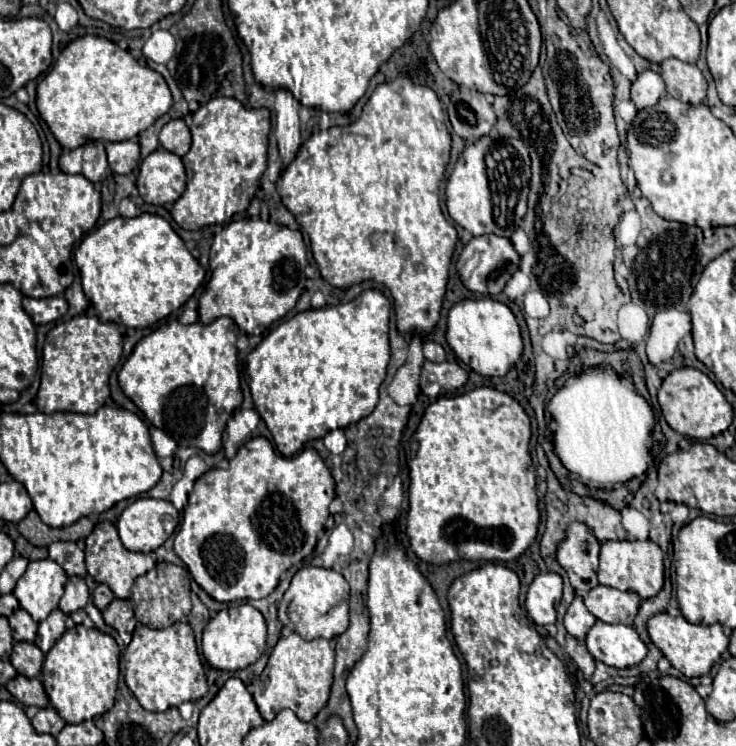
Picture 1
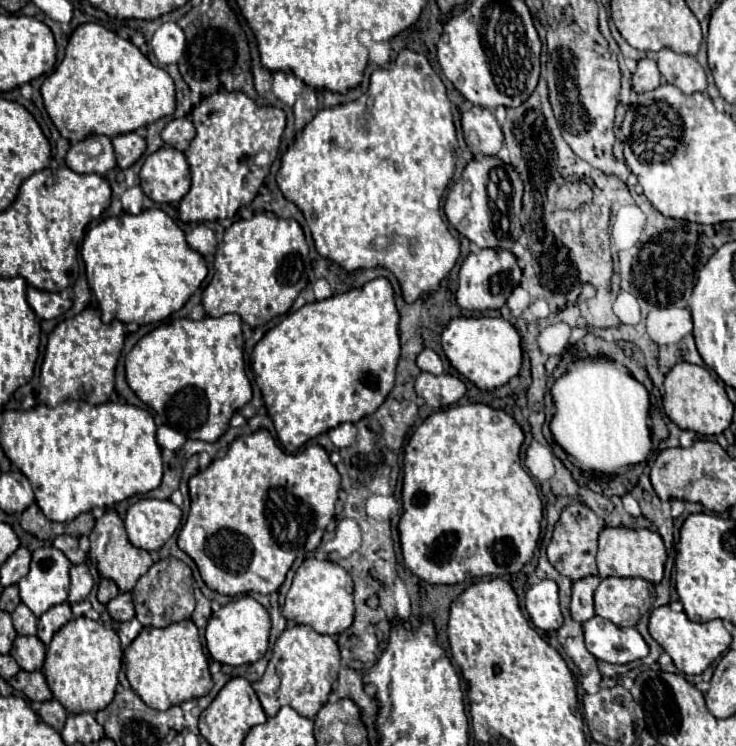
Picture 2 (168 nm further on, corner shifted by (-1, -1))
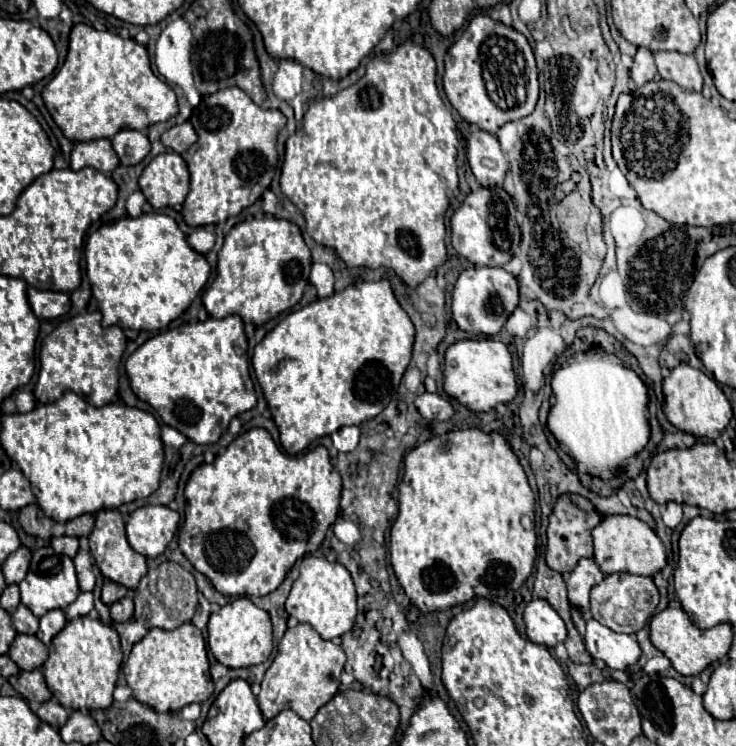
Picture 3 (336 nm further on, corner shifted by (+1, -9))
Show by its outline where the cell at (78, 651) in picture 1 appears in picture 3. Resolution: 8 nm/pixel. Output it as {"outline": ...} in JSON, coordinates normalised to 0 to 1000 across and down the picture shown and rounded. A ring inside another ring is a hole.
{"outline":[[[106,827],[71,857],[68,878],[57,891],[57,902],[73,937],[90,950],[125,953],[152,945],[152,926],[158,921],[160,897],[166,889],[166,870],[160,849],[122,827]]]}

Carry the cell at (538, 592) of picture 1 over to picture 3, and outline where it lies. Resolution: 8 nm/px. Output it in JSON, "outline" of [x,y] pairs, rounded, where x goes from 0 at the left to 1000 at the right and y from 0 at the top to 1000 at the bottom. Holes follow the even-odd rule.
{"outline":[[[723,803],[712,816],[715,851],[723,862],[753,867],[769,857],[769,838],[764,827],[742,803]]]}

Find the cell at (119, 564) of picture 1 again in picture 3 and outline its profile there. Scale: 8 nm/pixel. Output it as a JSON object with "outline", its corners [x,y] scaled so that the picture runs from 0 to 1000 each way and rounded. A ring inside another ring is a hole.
{"outline":[[[144,682],[144,685],[136,685],[133,693],[130,693],[130,704],[122,714],[122,744],[130,755],[130,760],[136,763],[136,768],[155,779],[155,782],[163,782],[168,784],[171,790],[185,790],[190,773],[196,773],[201,757],[198,757],[198,747],[185,741],[174,725],[171,725],[171,714],[168,714],[168,696],[163,690],[163,685],[158,682]]]}

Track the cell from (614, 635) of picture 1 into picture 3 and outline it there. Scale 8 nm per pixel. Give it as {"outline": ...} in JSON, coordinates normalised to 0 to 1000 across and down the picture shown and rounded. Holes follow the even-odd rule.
{"outline":[[[807,830],[796,832],[793,865],[807,886],[821,886],[829,897],[859,894],[872,878],[867,859],[859,851],[837,849]]]}

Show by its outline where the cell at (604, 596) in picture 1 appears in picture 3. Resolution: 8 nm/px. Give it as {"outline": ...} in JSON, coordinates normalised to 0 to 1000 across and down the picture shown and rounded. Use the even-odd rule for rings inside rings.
{"outline":[[[856,768],[823,771],[815,784],[802,795],[802,822],[804,827],[840,849],[867,849],[889,824],[894,814],[894,790],[883,773],[867,773]]]}

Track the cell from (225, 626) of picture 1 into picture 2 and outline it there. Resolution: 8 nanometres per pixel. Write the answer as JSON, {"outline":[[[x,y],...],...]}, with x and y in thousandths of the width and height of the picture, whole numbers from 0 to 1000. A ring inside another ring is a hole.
{"outline":[[[329,798],[302,811],[293,822],[288,822],[280,840],[280,867],[291,886],[321,894],[351,886],[364,870],[364,851],[367,851],[364,819],[340,798]]]}

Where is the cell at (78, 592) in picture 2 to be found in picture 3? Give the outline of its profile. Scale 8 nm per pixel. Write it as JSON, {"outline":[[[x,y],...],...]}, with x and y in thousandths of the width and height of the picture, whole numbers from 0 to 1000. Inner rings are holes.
{"outline":[[[109,739],[101,747],[101,757],[103,757],[103,771],[106,771],[106,784],[109,792],[125,792],[128,790],[128,768],[125,768],[125,749],[122,741]]]}

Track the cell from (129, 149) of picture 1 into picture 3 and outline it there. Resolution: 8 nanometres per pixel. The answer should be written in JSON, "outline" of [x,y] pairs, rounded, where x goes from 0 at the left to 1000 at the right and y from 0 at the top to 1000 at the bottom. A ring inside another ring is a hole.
{"outline":[[[168,173],[168,176],[158,178],[152,184],[152,197],[158,200],[163,221],[168,221],[168,224],[190,218],[204,202],[201,184],[182,173]]]}

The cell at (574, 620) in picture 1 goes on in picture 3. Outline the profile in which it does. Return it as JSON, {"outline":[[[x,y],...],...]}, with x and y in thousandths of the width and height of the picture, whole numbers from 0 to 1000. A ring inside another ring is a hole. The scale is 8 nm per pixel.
{"outline":[[[793,749],[788,757],[783,757],[783,763],[774,768],[774,776],[769,779],[772,806],[791,822],[793,830],[802,827],[802,792],[807,784],[818,782],[818,776],[821,771],[815,768],[807,749]]]}

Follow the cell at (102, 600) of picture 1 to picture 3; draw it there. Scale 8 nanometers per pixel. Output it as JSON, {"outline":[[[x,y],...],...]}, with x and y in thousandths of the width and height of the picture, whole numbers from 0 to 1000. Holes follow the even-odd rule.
{"outline":[[[144,779],[141,787],[139,787],[139,806],[141,806],[144,811],[152,811],[155,806],[166,803],[171,795],[174,795],[171,787],[166,787],[166,784],[155,782],[155,779]]]}

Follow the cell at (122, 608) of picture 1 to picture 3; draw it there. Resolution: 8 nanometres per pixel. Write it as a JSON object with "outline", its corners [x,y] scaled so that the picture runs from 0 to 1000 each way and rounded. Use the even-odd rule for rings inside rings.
{"outline":[[[177,798],[158,806],[155,811],[149,811],[149,827],[158,835],[171,835],[171,832],[179,830],[179,824],[182,824],[182,808],[179,808]]]}

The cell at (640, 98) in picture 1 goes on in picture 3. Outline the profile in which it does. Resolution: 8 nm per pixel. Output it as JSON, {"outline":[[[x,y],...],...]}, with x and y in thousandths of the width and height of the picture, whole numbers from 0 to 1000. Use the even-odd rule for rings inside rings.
{"outline":[[[870,63],[867,71],[861,74],[861,87],[856,92],[856,103],[864,117],[872,117],[880,109],[889,109],[894,103],[894,95],[889,87],[889,74],[880,66]]]}

